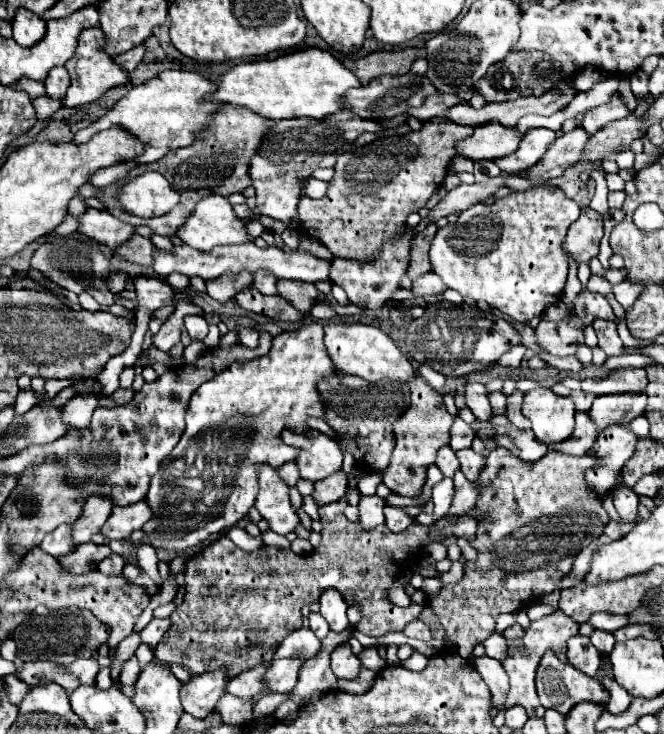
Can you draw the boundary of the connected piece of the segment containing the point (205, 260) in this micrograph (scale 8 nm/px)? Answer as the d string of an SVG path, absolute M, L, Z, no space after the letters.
M246 242L244 244L234 244L234 246L216 246L212 252L196 252L194 248L188 248L188 246L182 244L182 246L178 246L172 252L156 250L154 252L154 264L152 264L154 274L162 276L162 278L166 278L172 272L180 272L180 274L186 274L190 278L192 276L200 276L204 280L210 280L210 278L218 278L218 276L222 276L226 272L240 274L242 270L248 270L248 272L266 270L266 272L274 274L276 278L288 278L288 280L310 282L310 284L316 284L320 280L328 280L328 268L330 268L330 262L316 260L316 256L308 256L306 252L300 252L300 250L286 252L286 250L280 250L276 246L258 248L252 242L248 242L248 244Z

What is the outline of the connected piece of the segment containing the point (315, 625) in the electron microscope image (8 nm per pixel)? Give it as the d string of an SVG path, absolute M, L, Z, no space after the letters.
M310 614L310 630L322 640L328 632L330 632L330 628L328 628L328 624L326 624L326 620L320 616L320 614Z

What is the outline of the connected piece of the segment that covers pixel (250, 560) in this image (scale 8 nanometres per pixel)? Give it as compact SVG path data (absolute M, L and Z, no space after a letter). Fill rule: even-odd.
M349 480L342 500L318 510L320 524L340 524L340 530L344 530L340 550L336 542L322 544L322 548L308 556L266 544L254 552L244 552L230 538L222 536L196 558L188 560L184 570L184 604L172 612L170 630L164 634L154 656L176 662L194 674L226 668L226 678L232 680L244 670L270 662L278 644L290 632L302 628L300 608L318 602L320 594L330 588L338 590L348 606L358 604L362 608L362 626L358 626L362 634L380 638L388 632L402 632L408 622L418 618L422 606L410 604L398 608L386 598L388 588L400 572L378 566L380 556L376 536L378 532L384 532L387 537L402 540L402 551L407 551L410 564L413 563L413 554L425 547L432 526L412 523L404 532L392 533L385 524L365 530L358 522L350 522L344 516L348 504L346 496L357 482ZM370 570L376 571L370 573Z

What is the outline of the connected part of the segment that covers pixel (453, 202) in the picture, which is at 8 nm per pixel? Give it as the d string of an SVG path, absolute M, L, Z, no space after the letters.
M500 174L496 178L490 178L482 184L460 184L458 188L450 190L430 212L428 212L428 222L436 222L444 216L450 214L460 214L466 208L470 208L472 204L490 198L492 194L496 194L496 190L500 186L506 184L506 174Z

